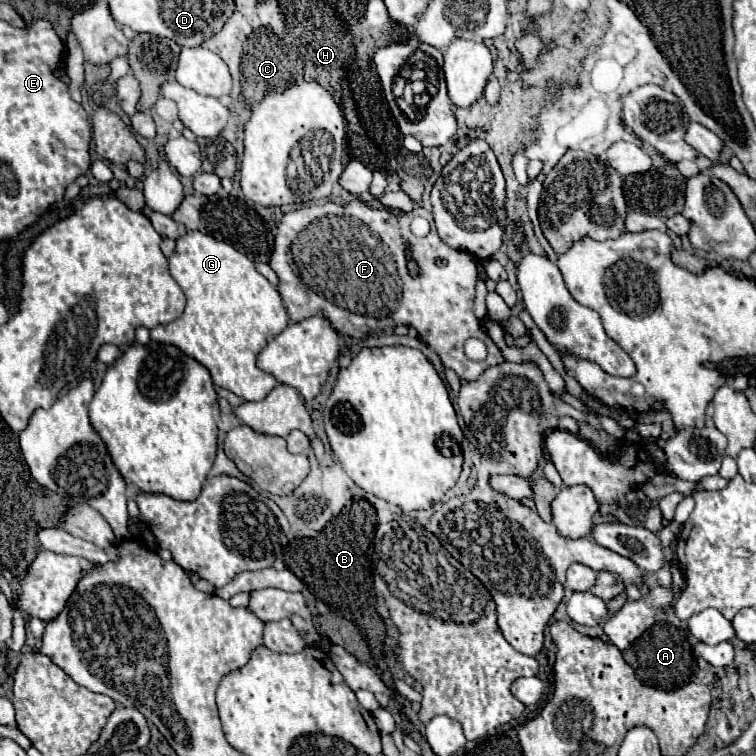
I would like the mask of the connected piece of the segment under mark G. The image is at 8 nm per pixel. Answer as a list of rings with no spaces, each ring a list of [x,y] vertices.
[[[187,231],[183,237],[177,239],[177,247],[169,257],[169,273],[183,289],[187,297],[187,307],[179,319],[151,329],[151,339],[157,343],[171,343],[191,359],[199,361],[211,373],[211,379],[217,387],[229,389],[243,401],[261,401],[277,385],[277,381],[271,375],[257,369],[257,353],[289,323],[287,311],[281,305],[283,301],[277,289],[261,273],[257,273],[253,261],[247,255],[199,231]]]

